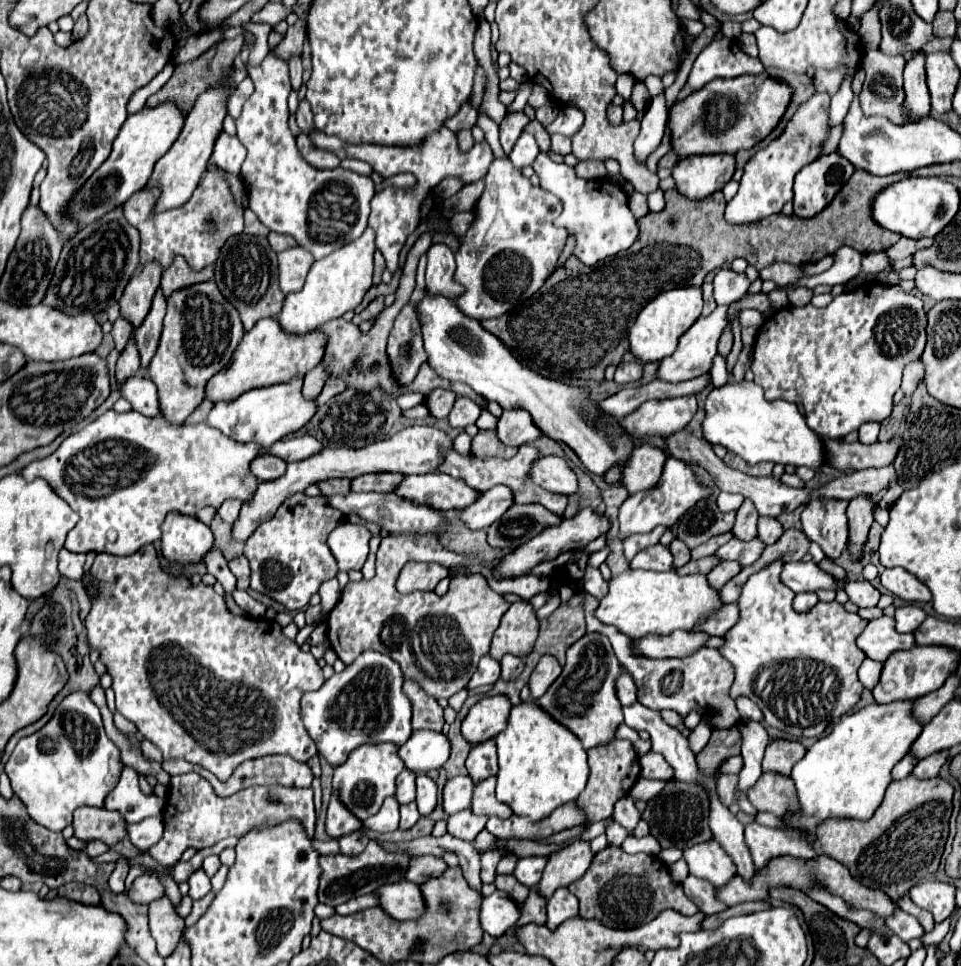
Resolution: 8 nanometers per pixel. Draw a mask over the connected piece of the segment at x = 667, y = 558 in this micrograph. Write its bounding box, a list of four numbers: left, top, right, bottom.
[630,545,672,571]

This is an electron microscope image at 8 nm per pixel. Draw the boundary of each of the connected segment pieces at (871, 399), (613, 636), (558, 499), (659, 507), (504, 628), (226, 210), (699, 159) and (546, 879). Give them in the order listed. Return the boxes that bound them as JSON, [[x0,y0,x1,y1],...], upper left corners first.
[[752,283,926,439],[584,595,740,729],[438,445,568,517],[618,459,712,539],[490,601,538,661],[122,169,244,271],[672,155,734,199],[534,841,592,899]]

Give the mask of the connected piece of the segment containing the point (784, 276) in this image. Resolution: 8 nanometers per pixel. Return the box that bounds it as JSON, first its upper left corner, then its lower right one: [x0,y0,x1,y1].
[760,257,834,287]

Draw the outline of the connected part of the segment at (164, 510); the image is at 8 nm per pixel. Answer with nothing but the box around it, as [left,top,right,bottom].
[22,409,322,555]

